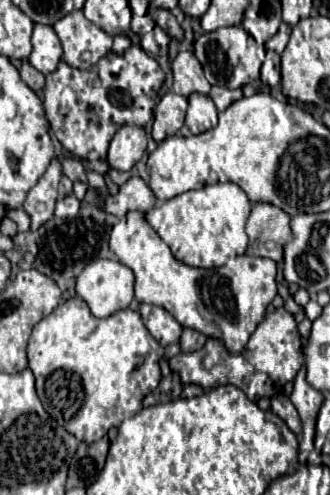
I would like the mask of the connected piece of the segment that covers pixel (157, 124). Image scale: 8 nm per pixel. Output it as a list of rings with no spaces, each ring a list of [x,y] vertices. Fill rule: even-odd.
[[[168,92],[162,96],[154,110],[154,128],[152,138],[156,142],[162,142],[168,136],[174,136],[184,126],[184,114],[188,108],[188,100],[180,94]]]

